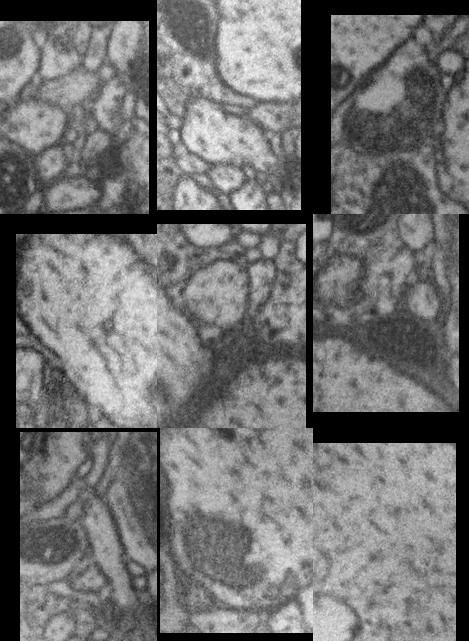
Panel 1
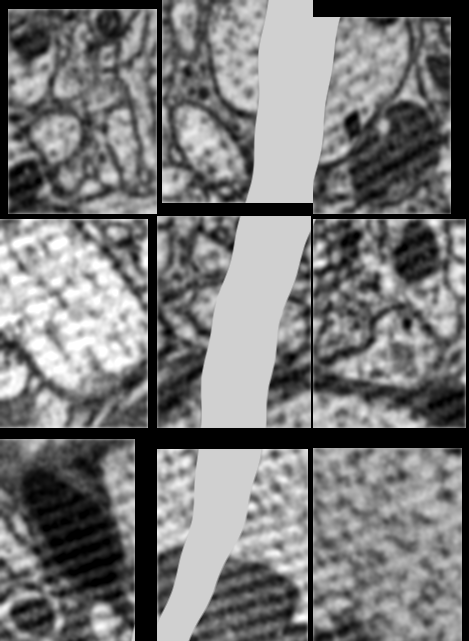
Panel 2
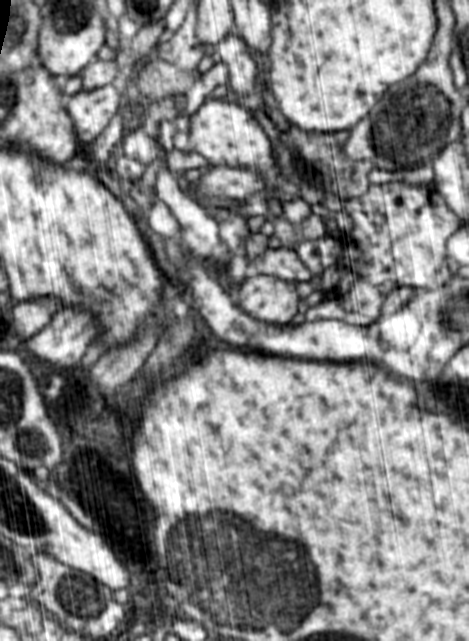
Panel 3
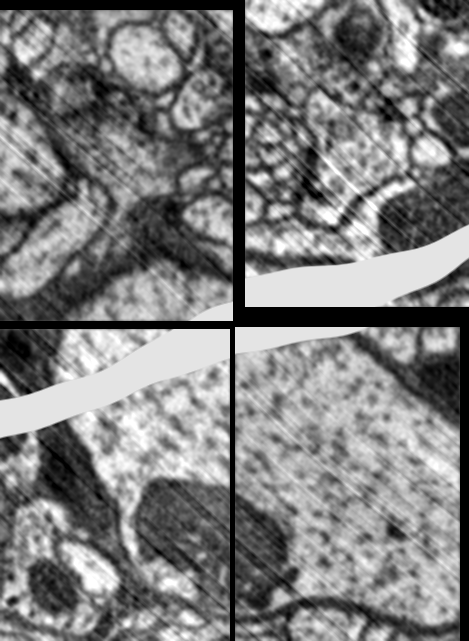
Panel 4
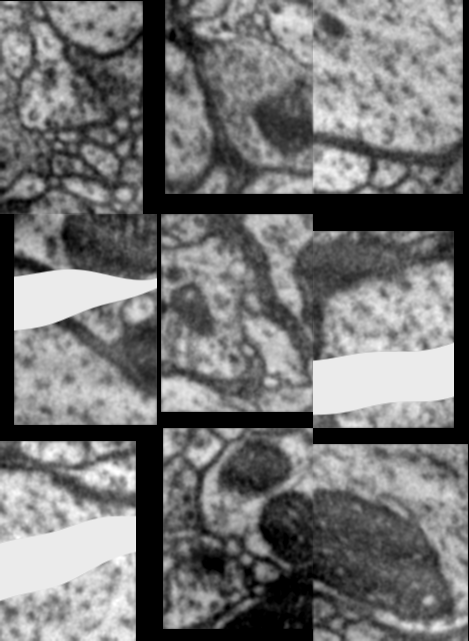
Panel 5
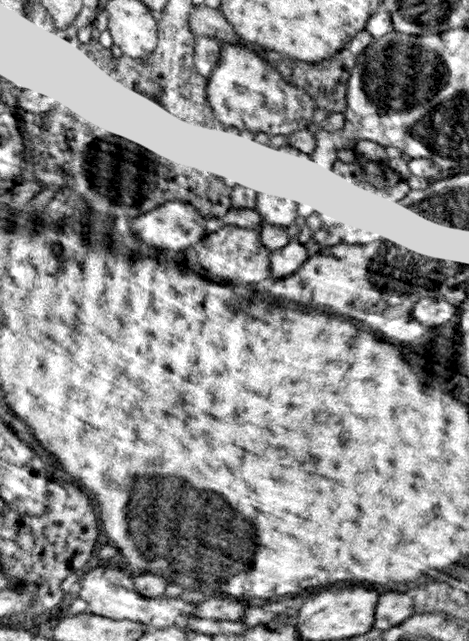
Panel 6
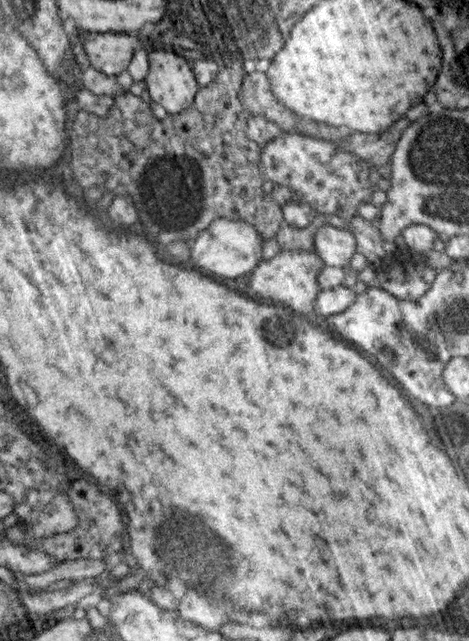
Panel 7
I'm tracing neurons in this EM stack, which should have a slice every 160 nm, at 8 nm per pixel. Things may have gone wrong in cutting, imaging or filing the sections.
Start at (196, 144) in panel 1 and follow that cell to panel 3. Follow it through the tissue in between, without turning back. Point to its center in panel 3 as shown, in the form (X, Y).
(222, 132)

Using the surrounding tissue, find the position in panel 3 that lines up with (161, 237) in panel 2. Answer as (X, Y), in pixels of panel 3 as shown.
(201, 232)

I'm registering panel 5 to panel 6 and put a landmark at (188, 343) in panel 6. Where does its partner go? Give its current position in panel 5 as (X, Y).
(12, 524)

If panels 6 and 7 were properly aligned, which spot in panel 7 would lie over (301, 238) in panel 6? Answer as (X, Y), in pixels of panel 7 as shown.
(347, 274)

